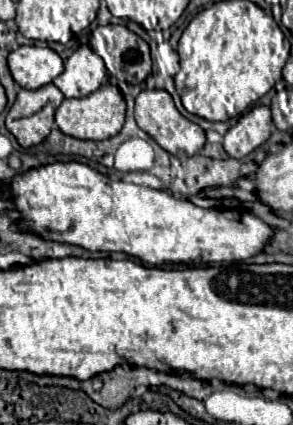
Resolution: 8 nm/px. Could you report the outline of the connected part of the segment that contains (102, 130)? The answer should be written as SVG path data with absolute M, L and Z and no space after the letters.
M102 84L96 92L84 98L64 98L64 102L56 110L56 126L80 140L106 140L112 138L120 132L122 124L125 122L126 102L123 94L120 94L118 86L112 84Z

